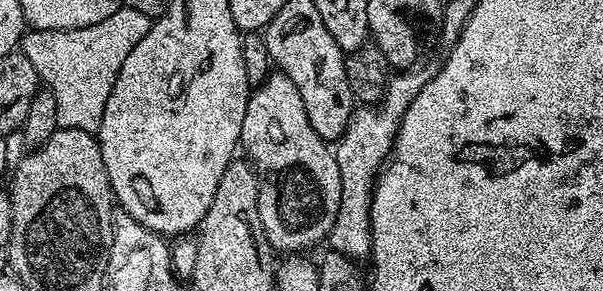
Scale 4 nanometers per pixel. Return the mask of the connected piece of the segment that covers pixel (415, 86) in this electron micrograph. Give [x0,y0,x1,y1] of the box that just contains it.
[327,74,422,261]

